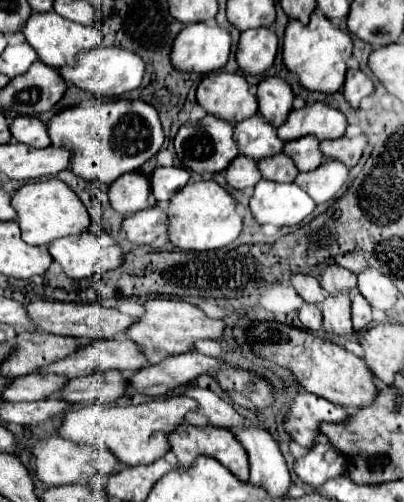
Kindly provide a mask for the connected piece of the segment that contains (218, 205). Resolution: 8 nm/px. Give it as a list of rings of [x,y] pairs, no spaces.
[[[199,181],[185,185],[167,205],[169,241],[181,251],[211,251],[237,239],[243,227],[241,215],[235,211],[235,199],[215,181]]]

